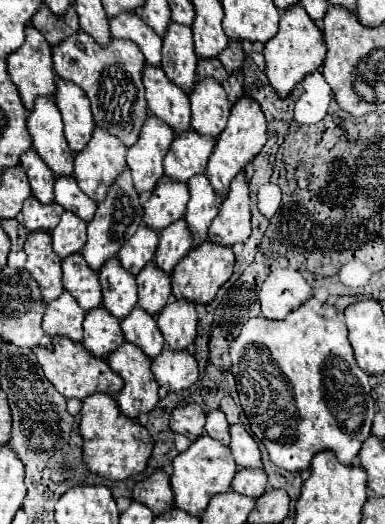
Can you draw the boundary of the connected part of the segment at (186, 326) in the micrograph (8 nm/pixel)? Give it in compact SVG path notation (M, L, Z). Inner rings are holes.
M187 299L167 303L157 315L157 325L171 349L187 349L197 335L195 303Z

